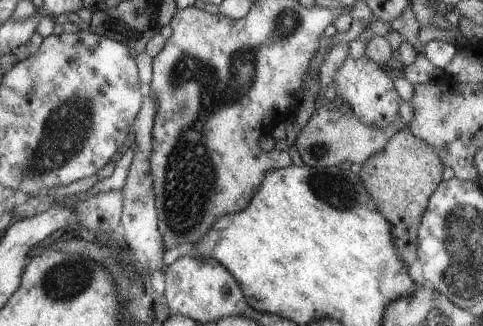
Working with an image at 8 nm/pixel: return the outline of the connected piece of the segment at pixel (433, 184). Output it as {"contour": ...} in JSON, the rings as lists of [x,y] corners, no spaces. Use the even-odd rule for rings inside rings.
{"contour":[[[406,127],[395,132],[387,140],[385,147],[371,154],[357,173],[370,196],[374,198],[375,205],[390,222],[396,255],[406,262],[407,267],[417,258],[418,226],[430,196],[438,187],[437,184],[441,183],[441,172],[441,158],[435,152],[435,148],[416,137]]]}

